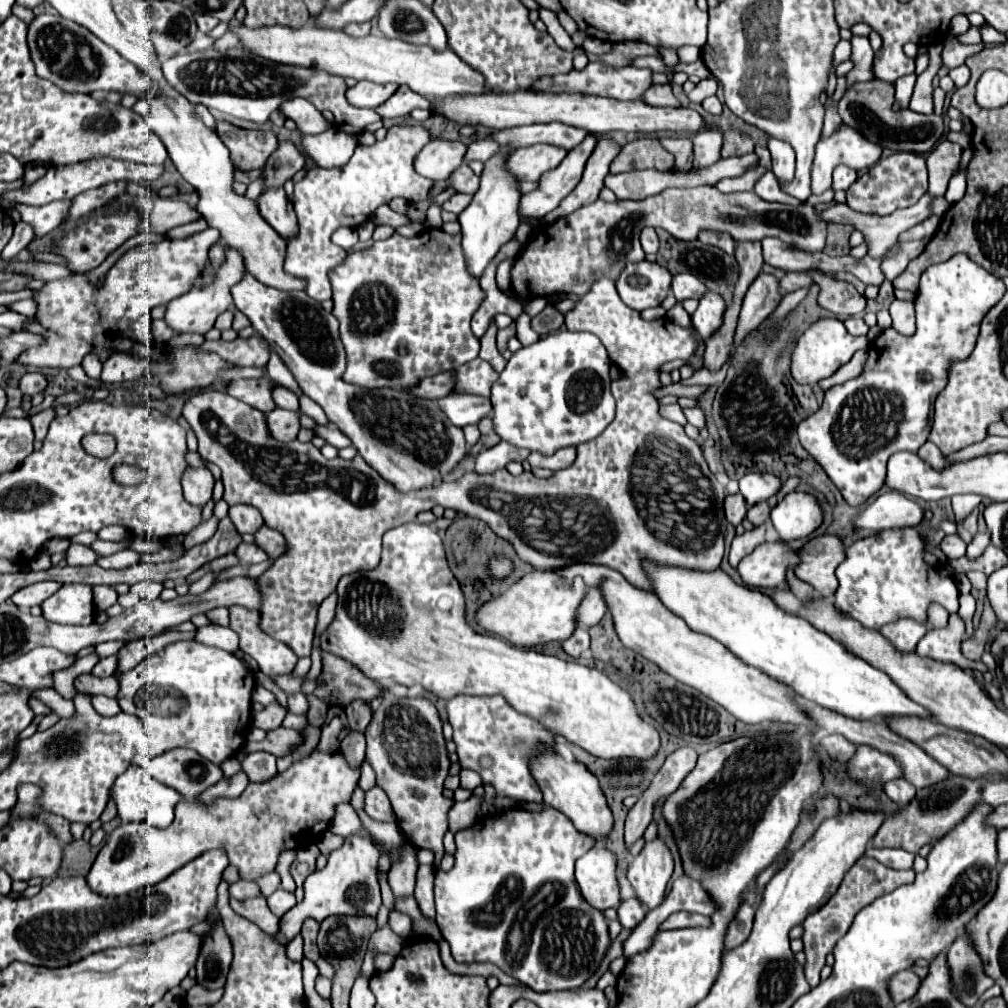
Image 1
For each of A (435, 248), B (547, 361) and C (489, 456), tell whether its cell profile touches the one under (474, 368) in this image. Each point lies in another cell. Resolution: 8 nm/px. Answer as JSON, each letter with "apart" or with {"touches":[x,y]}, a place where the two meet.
{"A":{"touches":[465,362]},"B":{"touches":[492,385]},"C":"apart"}

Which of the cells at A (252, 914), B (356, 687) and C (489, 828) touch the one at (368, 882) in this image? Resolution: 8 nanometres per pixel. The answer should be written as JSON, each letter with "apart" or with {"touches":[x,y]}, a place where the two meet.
{"A":{"touches":[279,927]},"B":"apart","C":"apart"}

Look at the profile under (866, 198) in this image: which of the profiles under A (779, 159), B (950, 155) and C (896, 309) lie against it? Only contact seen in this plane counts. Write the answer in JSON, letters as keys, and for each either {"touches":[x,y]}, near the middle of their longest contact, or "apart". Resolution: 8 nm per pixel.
{"A":"apart","B":{"touches":[927,175]},"C":"apart"}

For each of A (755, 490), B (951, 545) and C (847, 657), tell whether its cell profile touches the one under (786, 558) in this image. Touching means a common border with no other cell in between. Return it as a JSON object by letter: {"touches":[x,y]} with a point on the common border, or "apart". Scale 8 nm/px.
{"A":"apart","B":"apart","C":{"touches":[753,587]}}

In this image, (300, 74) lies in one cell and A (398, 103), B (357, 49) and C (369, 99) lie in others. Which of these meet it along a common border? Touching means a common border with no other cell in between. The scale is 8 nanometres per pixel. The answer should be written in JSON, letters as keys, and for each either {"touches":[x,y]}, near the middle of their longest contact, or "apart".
{"A":{"touches":[378,114]},"B":{"touches":[291,64]},"C":{"touches":[354,105]}}

